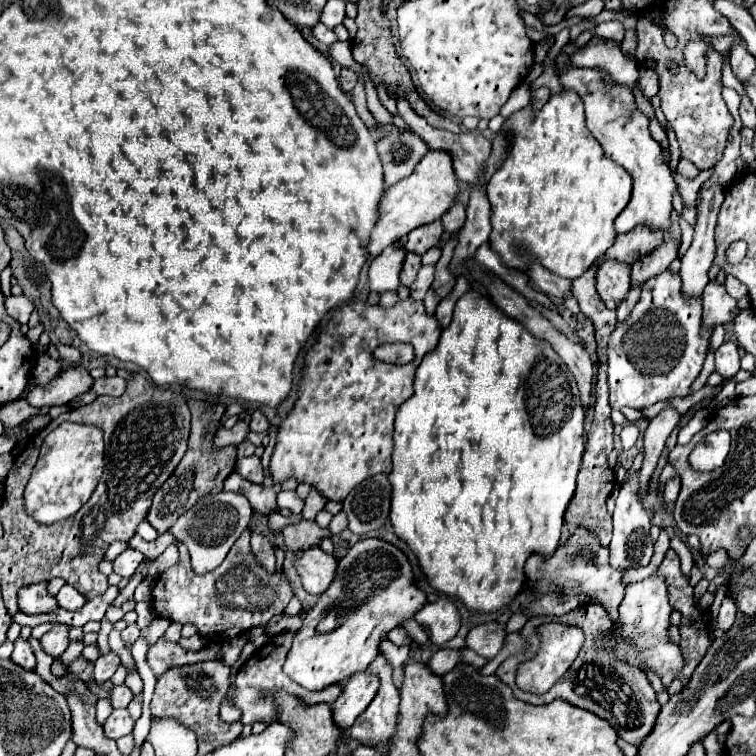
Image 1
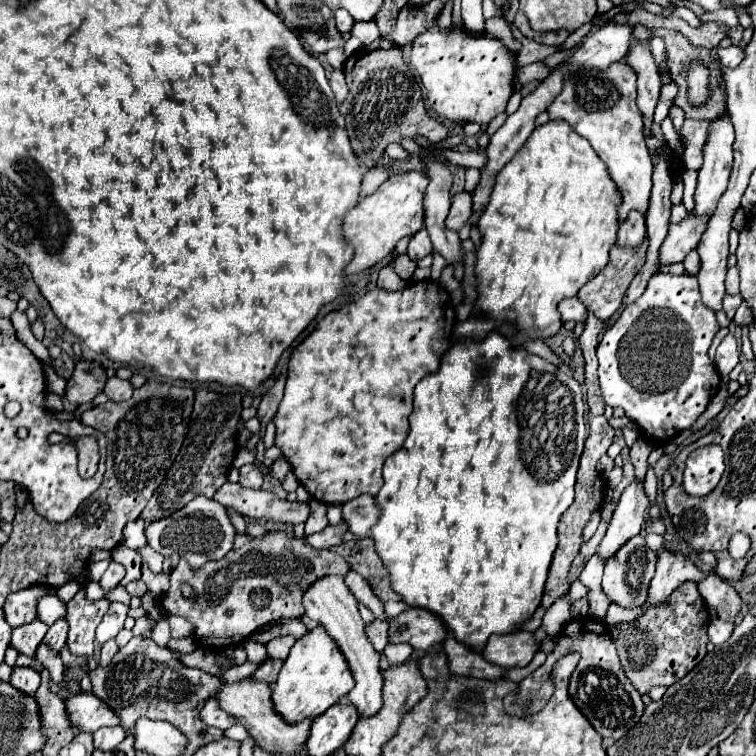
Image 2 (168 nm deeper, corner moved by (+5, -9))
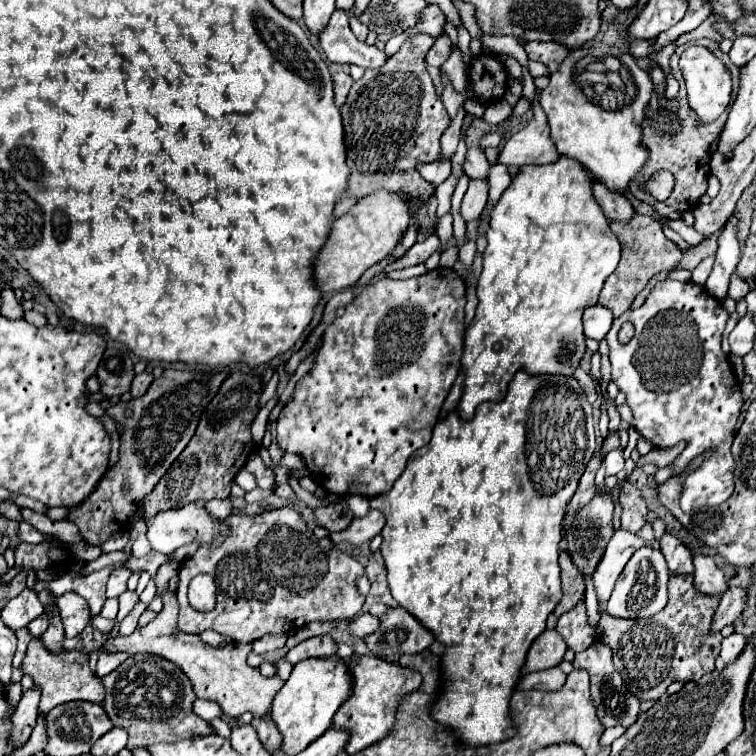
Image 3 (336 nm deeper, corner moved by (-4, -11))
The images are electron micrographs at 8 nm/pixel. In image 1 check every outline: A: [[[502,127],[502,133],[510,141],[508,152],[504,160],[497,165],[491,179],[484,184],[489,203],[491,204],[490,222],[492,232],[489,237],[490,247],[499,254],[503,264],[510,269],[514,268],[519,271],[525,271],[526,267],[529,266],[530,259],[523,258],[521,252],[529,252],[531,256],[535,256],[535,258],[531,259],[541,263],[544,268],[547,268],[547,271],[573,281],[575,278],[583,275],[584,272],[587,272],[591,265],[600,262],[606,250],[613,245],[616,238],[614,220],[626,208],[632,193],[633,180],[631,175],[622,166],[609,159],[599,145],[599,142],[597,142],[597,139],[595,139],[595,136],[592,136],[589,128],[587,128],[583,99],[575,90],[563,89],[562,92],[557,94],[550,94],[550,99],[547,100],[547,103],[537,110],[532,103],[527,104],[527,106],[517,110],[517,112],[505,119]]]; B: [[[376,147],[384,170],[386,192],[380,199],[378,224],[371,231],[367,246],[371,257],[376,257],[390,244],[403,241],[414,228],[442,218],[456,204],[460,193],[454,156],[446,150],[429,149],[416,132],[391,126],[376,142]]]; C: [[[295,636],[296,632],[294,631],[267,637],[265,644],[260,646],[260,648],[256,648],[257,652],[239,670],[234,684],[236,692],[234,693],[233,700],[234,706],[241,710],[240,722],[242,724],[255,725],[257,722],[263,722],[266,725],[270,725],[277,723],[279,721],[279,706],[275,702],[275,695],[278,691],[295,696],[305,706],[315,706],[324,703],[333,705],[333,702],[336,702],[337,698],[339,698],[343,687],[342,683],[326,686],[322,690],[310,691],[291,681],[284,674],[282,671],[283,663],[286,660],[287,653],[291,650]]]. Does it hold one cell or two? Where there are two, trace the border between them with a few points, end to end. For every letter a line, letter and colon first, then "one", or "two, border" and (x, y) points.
A: one
B: two, border (430, 149), (418, 161), (409, 175), (386, 187)
C: one

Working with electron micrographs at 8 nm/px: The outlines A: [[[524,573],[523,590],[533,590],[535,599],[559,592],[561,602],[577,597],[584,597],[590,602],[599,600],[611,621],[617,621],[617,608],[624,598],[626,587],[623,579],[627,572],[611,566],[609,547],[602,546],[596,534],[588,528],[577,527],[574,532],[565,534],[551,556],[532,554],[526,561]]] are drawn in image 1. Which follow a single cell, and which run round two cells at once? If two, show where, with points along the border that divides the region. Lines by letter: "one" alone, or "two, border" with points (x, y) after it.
A: one

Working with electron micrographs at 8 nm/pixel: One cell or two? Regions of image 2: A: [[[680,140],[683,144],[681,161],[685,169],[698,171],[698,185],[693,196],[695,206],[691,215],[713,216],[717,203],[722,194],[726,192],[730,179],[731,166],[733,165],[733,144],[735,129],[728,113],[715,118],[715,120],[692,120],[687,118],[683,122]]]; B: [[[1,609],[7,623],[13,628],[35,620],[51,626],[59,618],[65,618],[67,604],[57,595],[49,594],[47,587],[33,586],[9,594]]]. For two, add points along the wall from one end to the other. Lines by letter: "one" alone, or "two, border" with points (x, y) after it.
A: two, border (713, 120), (708, 128), (702, 150), (702, 163), (698, 171)
B: two, border (48, 594), (44, 594), (37, 600), (37, 619)

